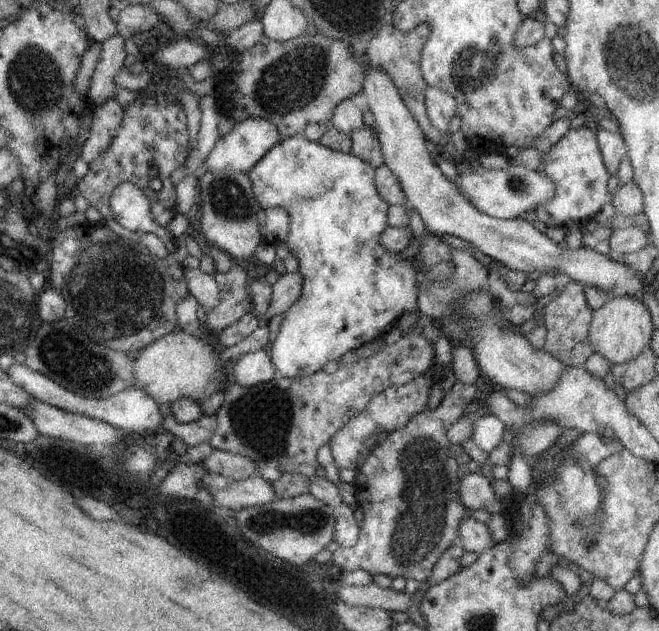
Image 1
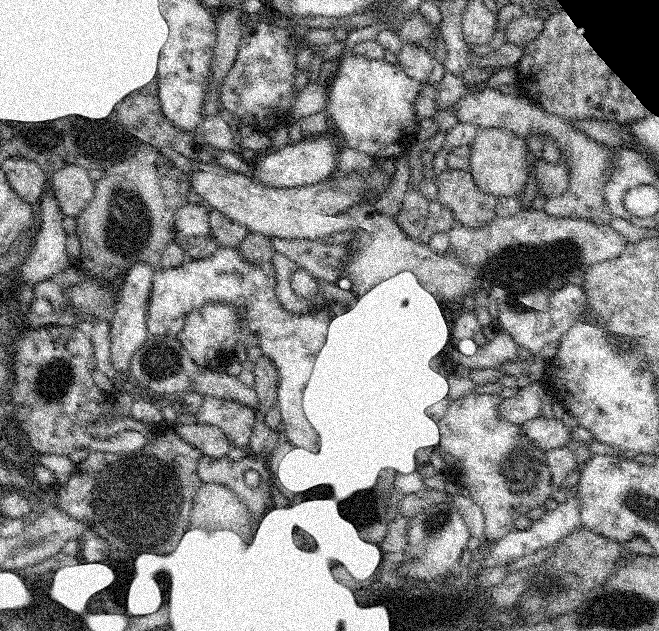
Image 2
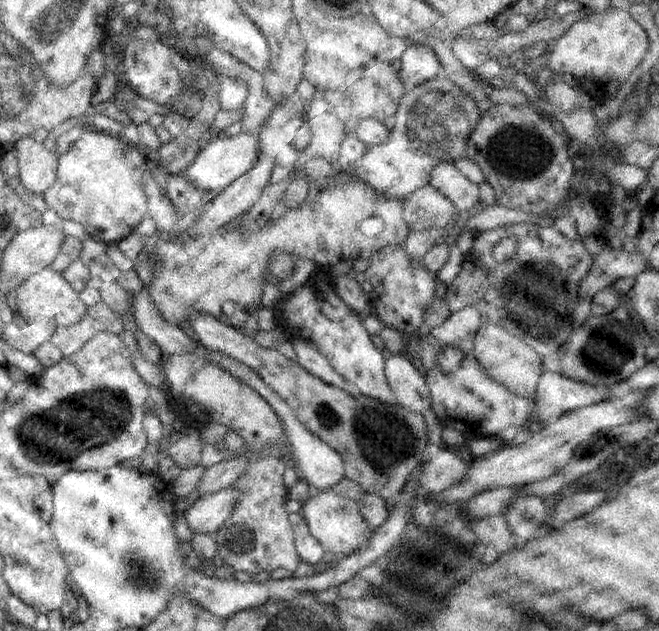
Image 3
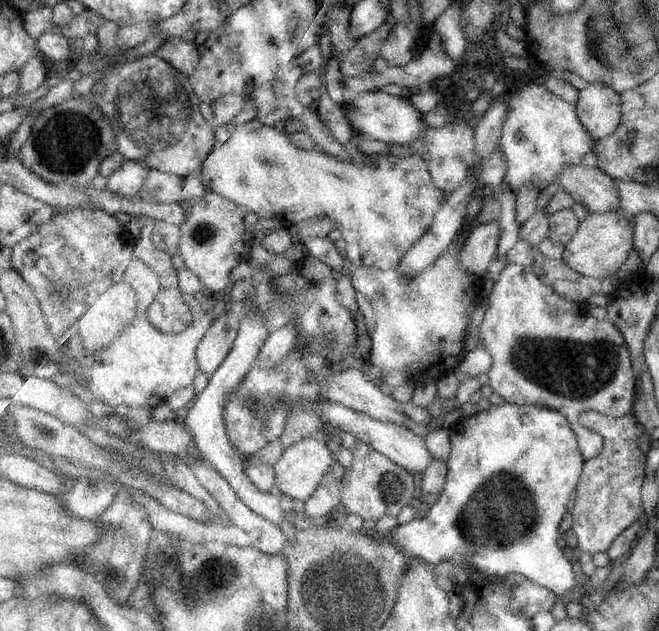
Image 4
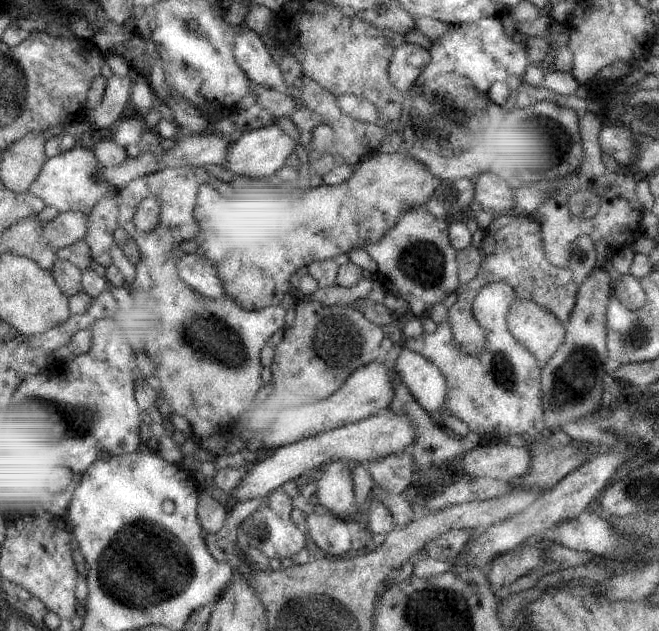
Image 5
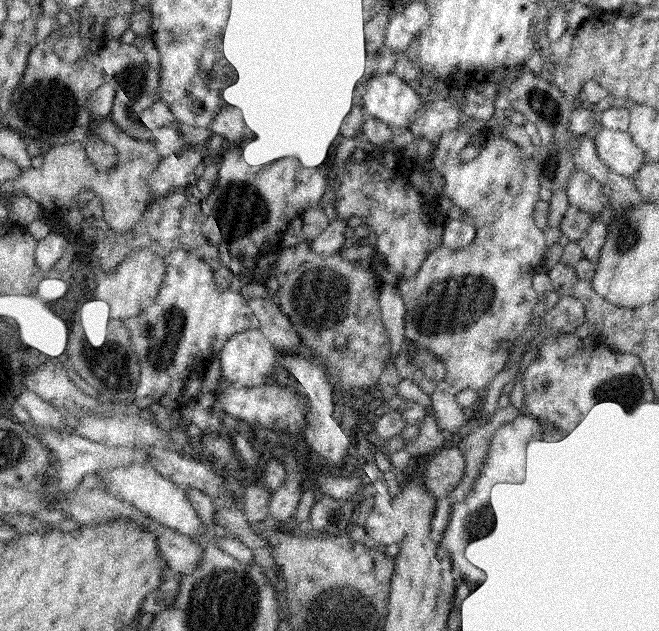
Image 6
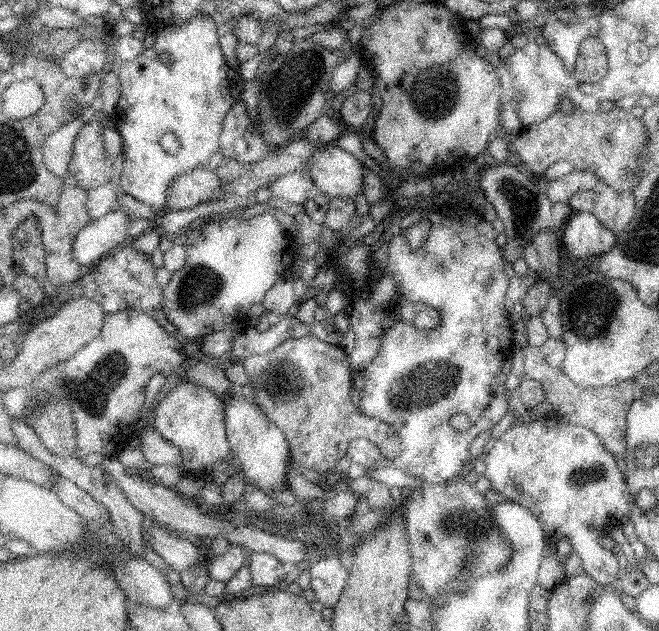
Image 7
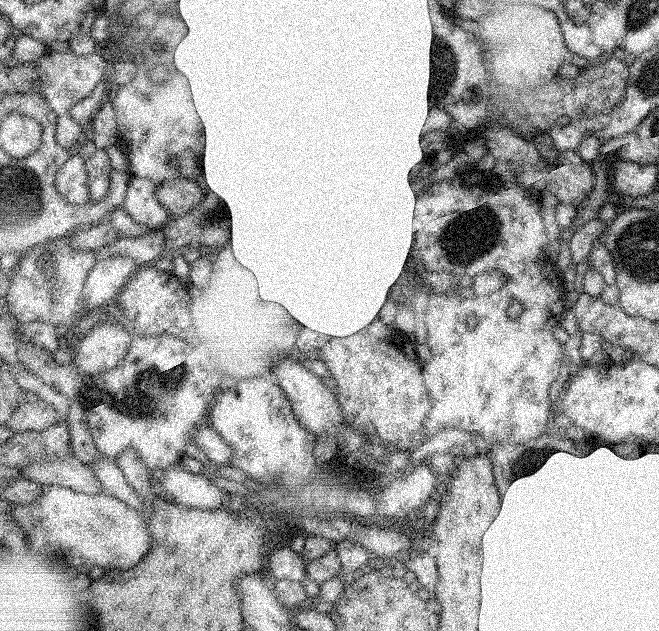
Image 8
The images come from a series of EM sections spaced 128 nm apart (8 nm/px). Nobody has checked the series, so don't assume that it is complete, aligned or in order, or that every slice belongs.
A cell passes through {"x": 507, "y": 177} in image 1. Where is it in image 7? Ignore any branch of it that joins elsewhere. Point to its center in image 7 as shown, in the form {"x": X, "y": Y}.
{"x": 336, "y": 173}

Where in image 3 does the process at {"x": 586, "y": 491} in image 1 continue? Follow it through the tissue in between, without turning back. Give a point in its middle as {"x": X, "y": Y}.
{"x": 36, "y": 574}

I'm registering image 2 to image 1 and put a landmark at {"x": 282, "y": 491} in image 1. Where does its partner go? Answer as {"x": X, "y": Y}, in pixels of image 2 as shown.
{"x": 398, "y": 532}

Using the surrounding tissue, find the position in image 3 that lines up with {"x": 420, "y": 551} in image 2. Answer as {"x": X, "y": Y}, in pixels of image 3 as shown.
{"x": 361, "y": 528}

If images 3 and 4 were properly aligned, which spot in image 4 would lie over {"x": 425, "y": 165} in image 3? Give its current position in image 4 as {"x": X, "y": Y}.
{"x": 167, "y": 150}

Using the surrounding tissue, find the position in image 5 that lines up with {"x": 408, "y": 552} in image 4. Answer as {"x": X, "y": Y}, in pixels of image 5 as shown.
{"x": 244, "y": 596}

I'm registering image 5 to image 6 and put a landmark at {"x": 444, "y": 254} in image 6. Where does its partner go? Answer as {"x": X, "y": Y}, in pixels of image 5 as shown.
{"x": 217, "y": 289}

